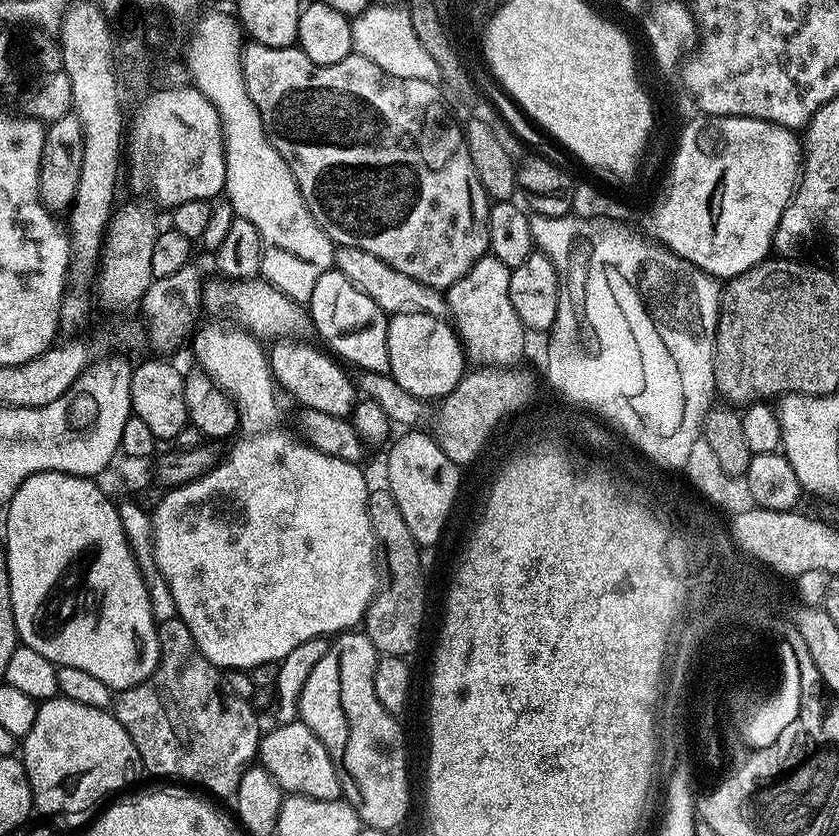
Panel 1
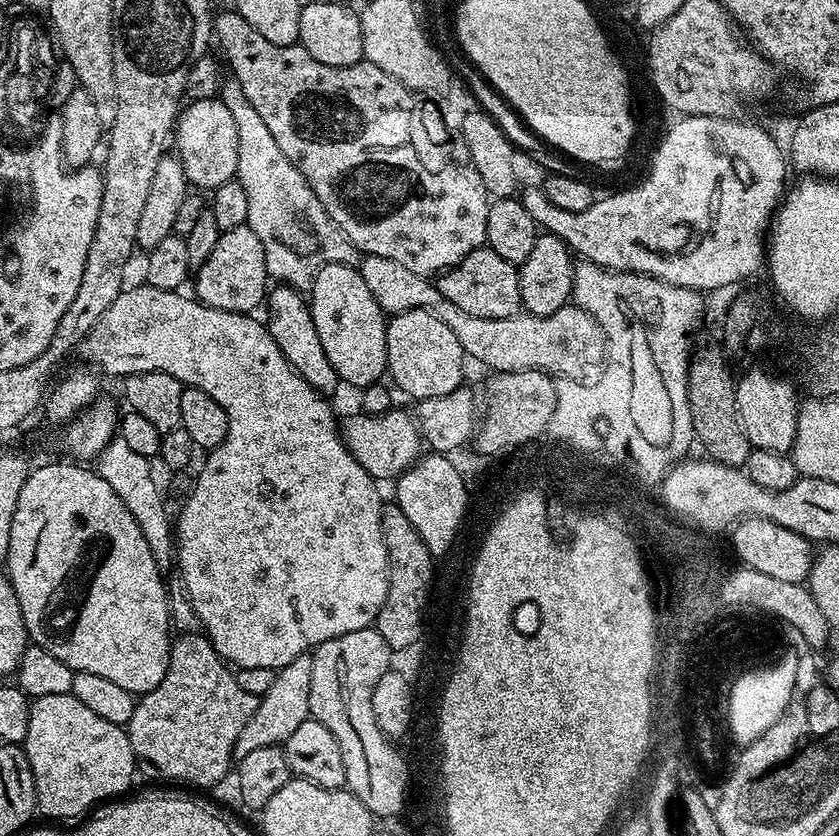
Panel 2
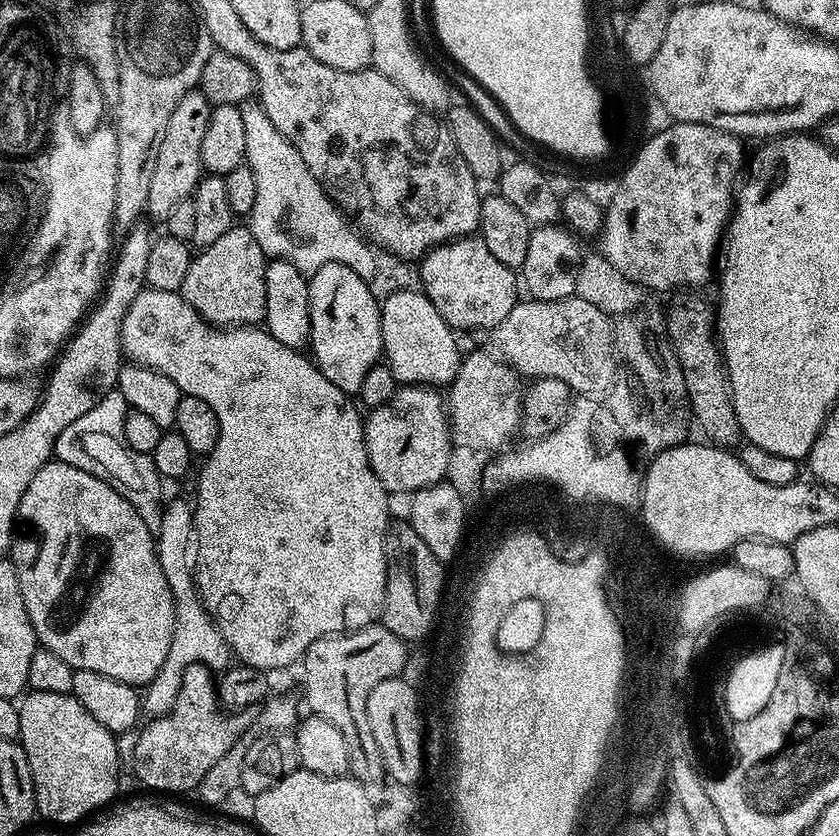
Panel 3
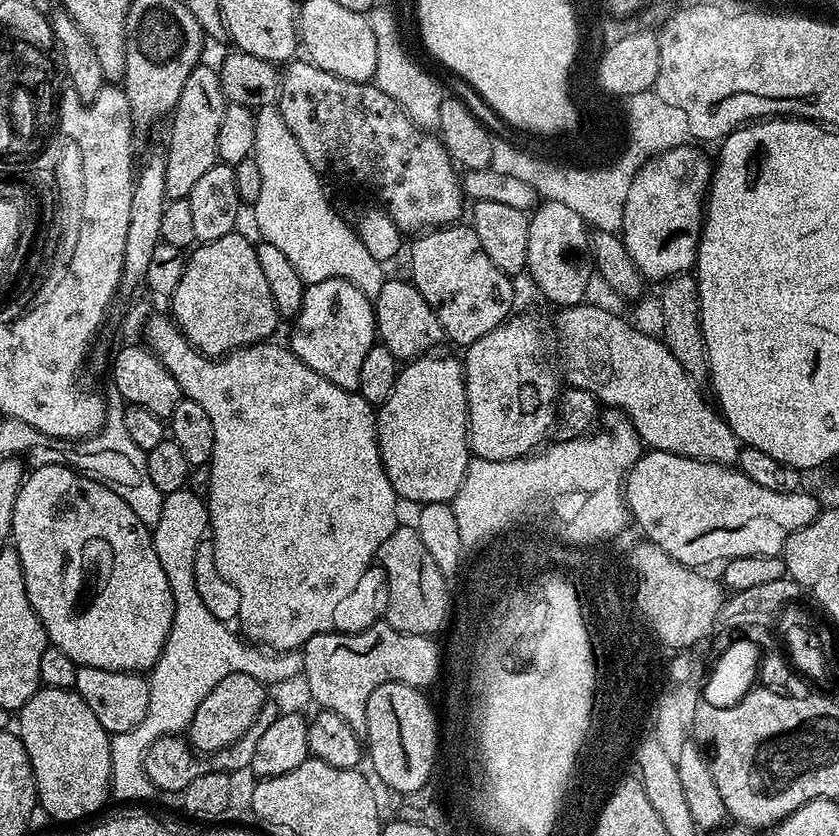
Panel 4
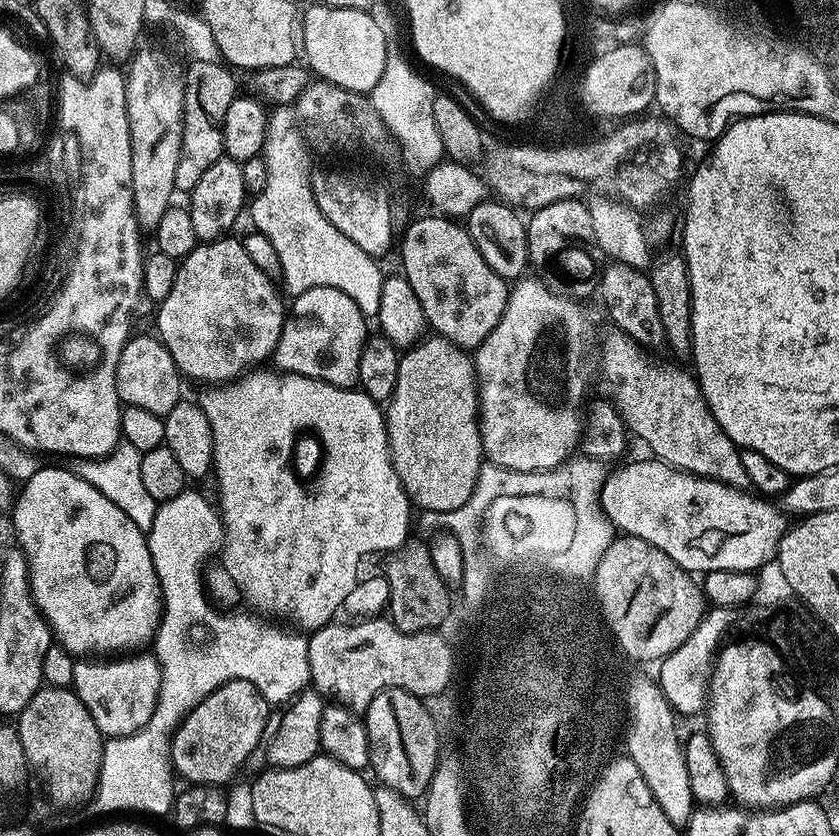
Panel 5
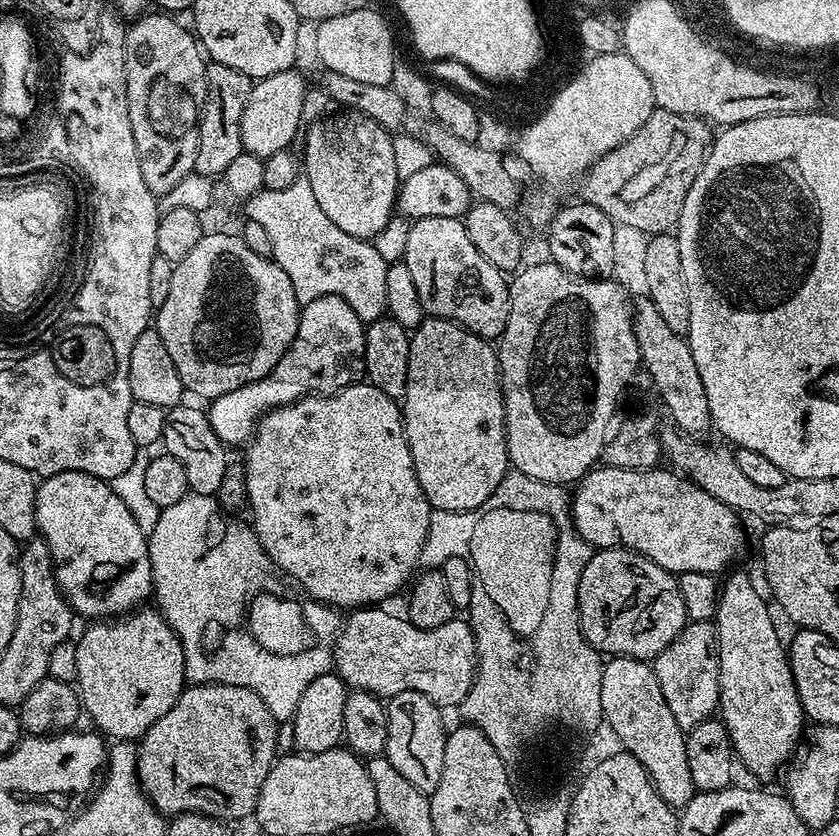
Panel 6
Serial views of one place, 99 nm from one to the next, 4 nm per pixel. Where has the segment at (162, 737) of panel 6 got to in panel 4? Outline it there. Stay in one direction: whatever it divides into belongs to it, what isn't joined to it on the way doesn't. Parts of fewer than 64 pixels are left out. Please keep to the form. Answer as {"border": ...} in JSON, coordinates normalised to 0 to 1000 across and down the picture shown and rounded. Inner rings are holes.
{"border":[[[275,804],[236,844],[228,866],[222,872],[223,884],[228,894],[238,902],[251,902],[262,900],[266,895],[273,895],[293,873],[298,873],[298,864],[308,859],[308,849],[312,849],[317,836],[316,819],[308,811],[287,804]]]}

